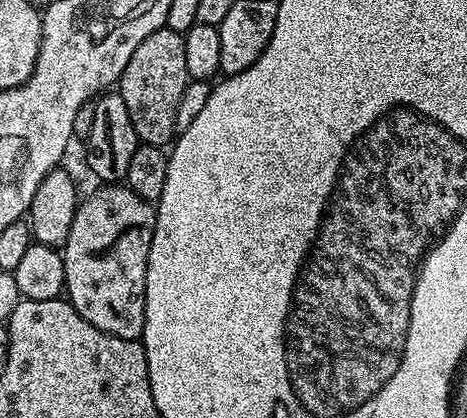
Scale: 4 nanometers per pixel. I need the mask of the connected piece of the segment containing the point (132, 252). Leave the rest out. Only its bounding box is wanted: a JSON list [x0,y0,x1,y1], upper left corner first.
[61,185,157,340]

